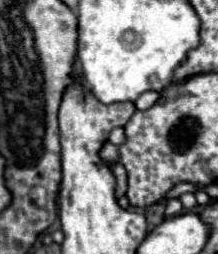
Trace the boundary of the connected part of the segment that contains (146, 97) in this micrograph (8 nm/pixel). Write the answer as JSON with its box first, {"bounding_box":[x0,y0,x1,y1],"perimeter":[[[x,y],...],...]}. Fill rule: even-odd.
{"bounding_box":[134,92,158,110],"perimeter":[[[144,92],[140,98],[136,98],[136,102],[134,102],[134,106],[138,108],[138,110],[148,110],[156,100],[158,100],[158,92]]]}

